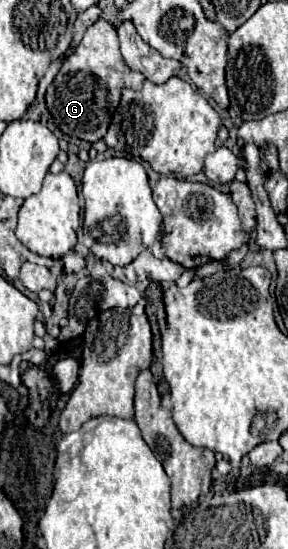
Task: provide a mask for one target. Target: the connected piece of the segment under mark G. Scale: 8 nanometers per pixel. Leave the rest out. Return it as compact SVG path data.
M98 20L86 30L80 46L64 60L58 76L48 86L46 106L54 118L54 124L64 134L94 144L104 138L112 114L120 104L122 88L140 90L142 82L144 76L140 72L130 70L122 60L116 28L110 22Z

